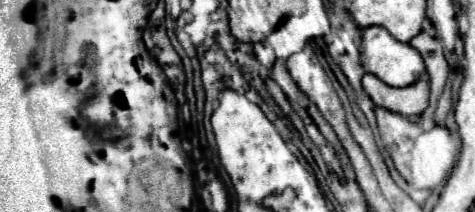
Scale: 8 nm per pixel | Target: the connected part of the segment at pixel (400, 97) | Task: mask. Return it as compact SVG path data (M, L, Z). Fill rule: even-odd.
M366 73L362 77L362 87L378 107L400 113L404 117L420 115L428 107L428 81L424 79L416 81L414 85L396 89L384 85L378 77Z

